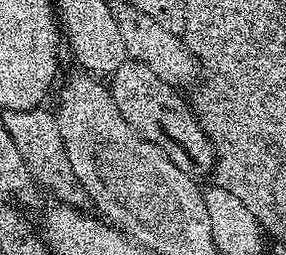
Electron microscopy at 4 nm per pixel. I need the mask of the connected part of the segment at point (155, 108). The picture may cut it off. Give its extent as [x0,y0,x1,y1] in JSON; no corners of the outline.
[109,59,215,178]

